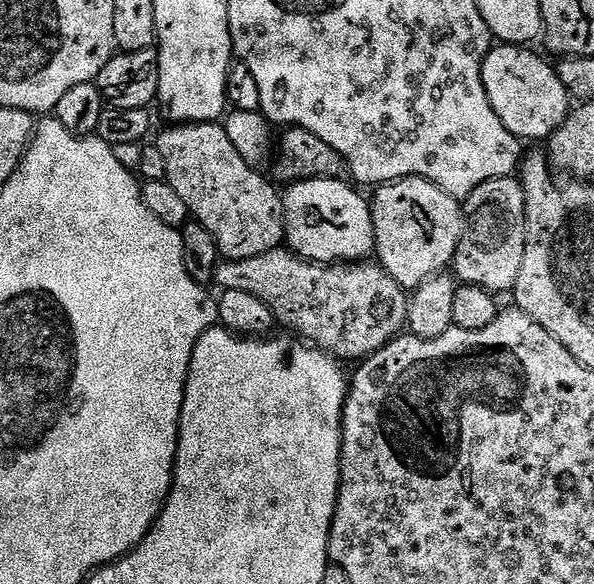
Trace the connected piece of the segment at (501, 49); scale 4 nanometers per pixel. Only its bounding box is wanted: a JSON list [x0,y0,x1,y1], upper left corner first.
[483,45,573,141]

